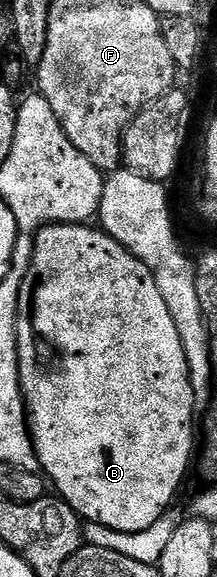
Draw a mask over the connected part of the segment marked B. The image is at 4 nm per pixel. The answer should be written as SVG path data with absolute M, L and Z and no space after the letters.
M51 223L49 227L43 227L32 240L32 266L29 267L26 277L22 281L22 289L18 297L18 313L17 313L17 341L18 341L18 369L20 370L20 388L24 394L24 405L28 413L28 429L32 433L32 443L34 449L38 453L38 461L40 462L40 470L49 480L56 482L55 494L64 502L69 503L76 510L81 520L97 523L98 525L106 525L106 529L114 529L122 533L138 533L150 529L150 525L154 525L154 521L158 521L169 510L168 507L172 503L172 498L176 495L176 490L180 487L180 482L184 479L184 474L188 471L188 462L193 462L194 451L192 455L192 414L198 410L196 402L196 394L190 385L190 377L188 376L188 362L186 361L186 353L182 349L182 337L178 337L178 328L174 325L174 317L170 317L170 309L166 309L166 301L162 301L162 293L158 293L158 285L154 281L154 277L150 273L150 269L146 269L146 265L142 265L142 261L138 261L138 257L134 257L134 253L127 251L118 241L114 241L114 237L110 237L99 226L85 225L82 223Z

